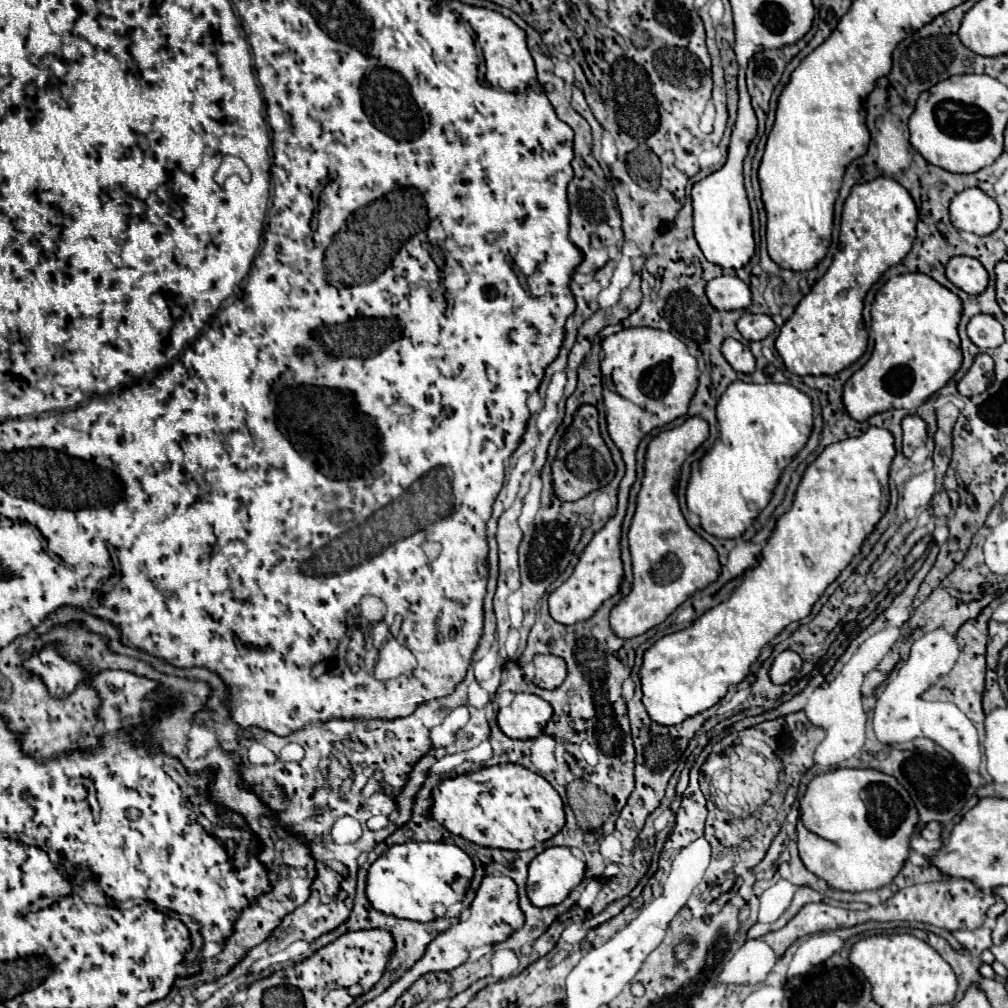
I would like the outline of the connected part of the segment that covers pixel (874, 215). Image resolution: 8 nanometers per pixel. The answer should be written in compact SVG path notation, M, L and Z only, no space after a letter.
M876 177L874 181L860 183L852 187L852 193L848 195L842 211L842 223L840 223L840 241L842 247L834 255L834 261L824 277L820 277L808 295L798 303L796 311L784 323L780 329L780 335L776 339L776 351L780 353L786 369L794 375L834 375L852 365L864 351L868 333L862 323L862 301L872 287L872 283L878 281L878 277L890 269L892 265L898 265L904 255L910 251L910 243L916 237L916 221L918 221L918 209L910 197L910 193L894 179L890 177Z

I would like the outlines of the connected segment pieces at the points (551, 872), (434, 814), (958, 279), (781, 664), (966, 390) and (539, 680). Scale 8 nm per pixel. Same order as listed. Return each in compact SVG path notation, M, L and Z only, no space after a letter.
M550 847L536 855L528 869L526 893L534 907L560 905L582 881L584 863L568 847Z
M504 763L494 767L482 767L472 773L462 773L438 783L432 789L432 805L430 817L440 821L452 835L464 837L480 847L492 849L510 849L510 851L524 851L532 849L536 843L552 839L564 827L564 803L556 789L538 773L532 773L526 767L516 763Z
M952 257L946 265L946 277L968 295L980 295L988 285L988 273L974 257Z
M782 651L780 655L776 655L772 667L770 667L770 679L772 683L788 683L792 677L798 675L798 671L802 669L802 659L798 653L794 651Z
M980 353L976 355L968 373L958 381L958 391L960 395L966 395L966 397L978 395L988 389L992 379L994 379L994 361L990 355Z
M536 655L534 667L534 683L542 689L556 689L566 677L566 663L556 655Z

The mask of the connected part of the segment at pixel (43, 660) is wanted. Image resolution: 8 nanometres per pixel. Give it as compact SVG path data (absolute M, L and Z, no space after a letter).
M54 645L44 647L40 653L32 655L24 665L30 667L32 673L38 673L44 679L48 689L66 687L64 689L66 695L74 691L74 687L80 679L84 679L84 671L76 663L62 659Z

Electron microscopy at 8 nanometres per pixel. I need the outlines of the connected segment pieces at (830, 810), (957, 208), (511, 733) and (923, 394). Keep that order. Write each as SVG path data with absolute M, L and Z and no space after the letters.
M838 767L816 775L800 801L798 851L808 871L842 891L880 889L904 867L918 811L904 785L878 769Z
M972 187L960 191L950 203L952 225L974 235L990 235L1000 225L1000 211L992 197Z
M516 693L508 707L498 711L498 725L510 739L534 739L542 735L548 719L552 717L552 707L538 695Z
M904 273L888 279L882 285L882 289L876 293L872 303L872 331L876 341L872 357L844 385L842 401L846 411L856 421L866 421L868 417L888 409L912 411L920 407L932 393L942 389L962 365L962 351L960 351L960 337L958 337L960 315L962 315L960 297L950 289L942 287L940 283L936 283L930 275Z

